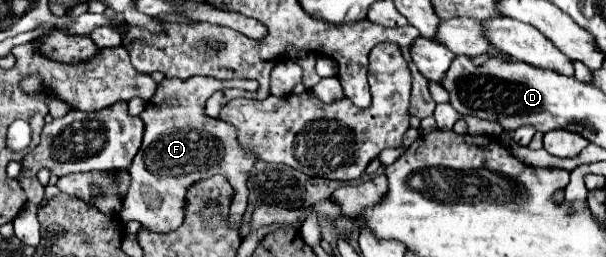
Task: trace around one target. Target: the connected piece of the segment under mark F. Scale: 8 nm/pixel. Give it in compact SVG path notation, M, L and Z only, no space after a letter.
M189 77L189 79L163 79L157 85L155 95L149 99L149 103L145 105L145 109L141 111L141 121L145 123L145 133L143 133L143 143L139 153L135 155L131 167L129 167L129 175L133 177L133 185L129 185L129 193L125 195L125 205L123 211L119 213L121 221L129 221L135 219L141 225L159 231L159 233L167 233L177 229L183 223L183 205L185 205L185 193L187 187L193 185L195 181L207 179L215 173L223 175L231 187L235 189L235 197L233 197L233 205L229 209L231 227L239 227L241 225L241 215L247 207L247 179L249 179L249 169L253 169L253 165L257 163L257 155L247 149L245 145L241 145L241 141L237 139L237 129L221 119L213 119L205 113L205 101L223 87L240 87L247 91L253 91L258 88L259 83L252 79L232 79L228 81L217 81L213 77Z

